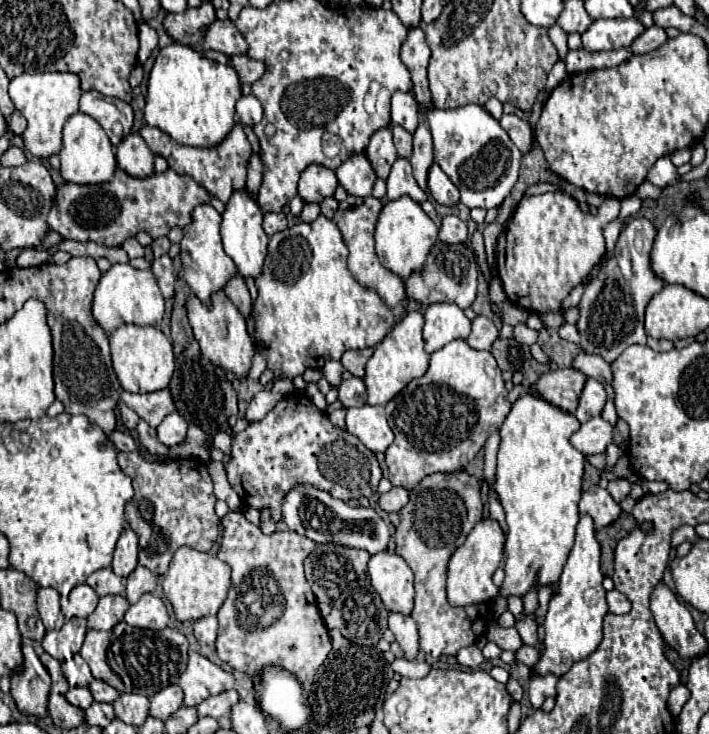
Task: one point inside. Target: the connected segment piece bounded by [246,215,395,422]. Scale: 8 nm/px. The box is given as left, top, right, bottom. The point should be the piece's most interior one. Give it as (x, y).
(310, 308)

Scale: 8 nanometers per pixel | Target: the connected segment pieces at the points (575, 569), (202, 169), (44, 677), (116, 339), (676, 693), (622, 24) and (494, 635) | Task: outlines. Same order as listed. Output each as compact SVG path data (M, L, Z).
M587 513L579 515L575 529L575 545L563 567L557 593L551 597L549 611L543 623L545 629L545 653L535 665L533 673L563 675L573 663L593 653L603 639L603 617L607 615L607 601L603 589L603 575L599 571L599 543L595 539L595 525Z
M237 123L233 127L233 131L215 147L211 149L201 149L201 147L187 147L187 145L179 145L177 141L173 141L167 133L163 133L157 127L145 125L141 129L141 137L145 139L145 143L151 147L151 151L155 155L161 155L167 159L169 167L179 173L179 175L191 175L201 187L205 187L213 197L221 199L223 203L229 203L231 195L235 191L243 191L245 189L245 181L247 181L247 167L251 161L251 145L247 141L247 135L243 131L243 125Z
M23 641L23 663L21 671L11 675L11 695L17 703L17 709L23 715L35 715L43 717L45 713L45 701L51 689L51 677L43 663L39 661L31 641Z
M121 325L109 335L109 343L111 343L113 369L125 391L151 393L151 391L165 389L169 385L173 369L175 369L173 347L171 347L171 341L161 333L159 327Z
M677 685L677 687L671 691L671 695L669 695L669 699L667 699L667 707L669 707L669 711L671 711L673 717L677 717L677 715L681 713L683 705L687 703L687 699L689 699L689 689L687 689L687 685Z
M631 17L631 19L597 19L593 25L581 35L583 47L591 53L595 51L611 51L623 49L633 43L645 31L645 25Z
M491 623L489 629L485 629L485 637L489 641L497 643L501 649L507 649L507 651L517 651L517 649L523 647L523 641L521 641L521 637L519 637L515 627L503 629L497 623Z

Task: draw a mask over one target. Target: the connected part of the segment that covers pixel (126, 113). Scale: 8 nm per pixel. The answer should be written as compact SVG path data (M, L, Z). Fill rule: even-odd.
M87 91L81 95L79 113L93 117L105 129L105 133L113 145L119 145L121 139L127 137L131 133L131 127L133 127L131 105L127 105L119 99L113 99L113 97L105 97L97 91ZM115 123L121 123L121 135L113 133Z

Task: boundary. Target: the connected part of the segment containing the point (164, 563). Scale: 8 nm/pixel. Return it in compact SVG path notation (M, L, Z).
M139 451L119 453L121 469L133 479L135 497L127 503L125 519L139 537L139 563L153 575L167 573L173 553L187 545L197 551L209 551L219 533L219 517L215 515L213 481L201 459L175 459L167 463L151 463Z

